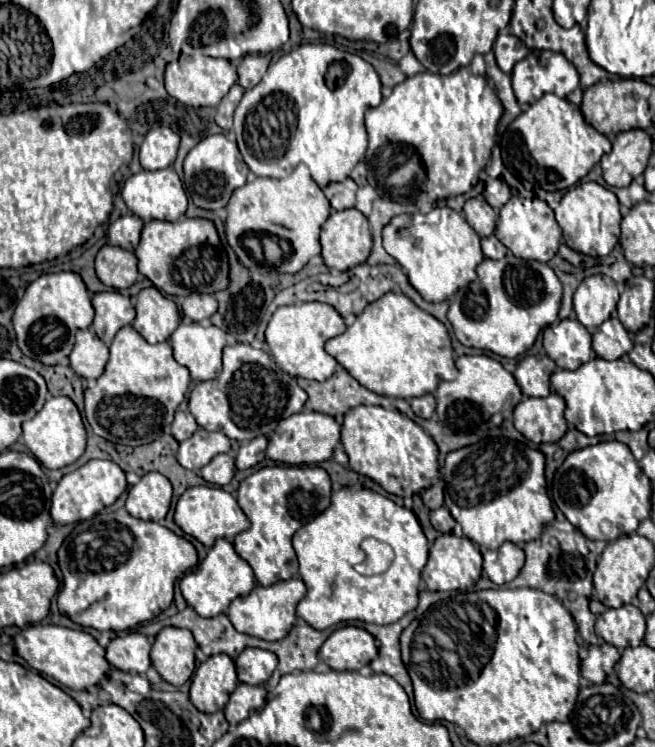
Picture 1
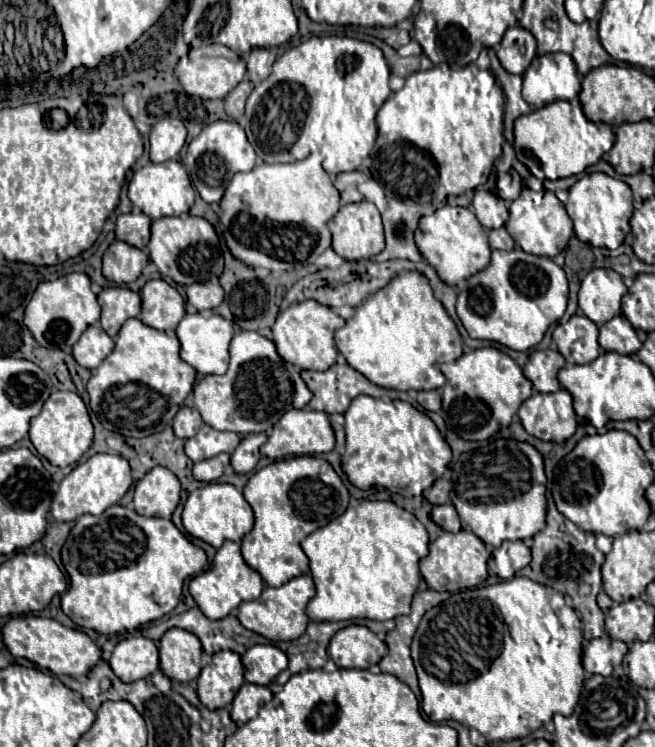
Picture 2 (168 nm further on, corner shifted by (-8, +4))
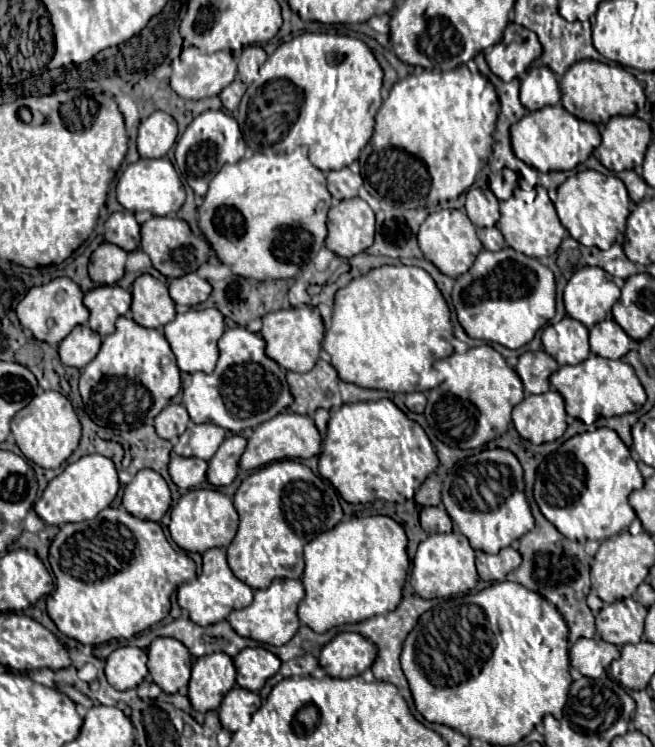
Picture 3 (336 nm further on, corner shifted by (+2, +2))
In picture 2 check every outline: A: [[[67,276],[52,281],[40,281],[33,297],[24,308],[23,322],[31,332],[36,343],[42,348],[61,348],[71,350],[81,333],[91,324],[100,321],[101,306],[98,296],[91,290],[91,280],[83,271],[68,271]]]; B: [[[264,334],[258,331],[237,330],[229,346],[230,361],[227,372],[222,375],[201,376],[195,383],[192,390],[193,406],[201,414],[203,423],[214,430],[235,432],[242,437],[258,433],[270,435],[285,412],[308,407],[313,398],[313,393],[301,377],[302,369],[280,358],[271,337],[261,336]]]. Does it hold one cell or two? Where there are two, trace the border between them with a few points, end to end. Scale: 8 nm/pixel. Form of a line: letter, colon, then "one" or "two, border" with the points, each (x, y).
A: one
B: one

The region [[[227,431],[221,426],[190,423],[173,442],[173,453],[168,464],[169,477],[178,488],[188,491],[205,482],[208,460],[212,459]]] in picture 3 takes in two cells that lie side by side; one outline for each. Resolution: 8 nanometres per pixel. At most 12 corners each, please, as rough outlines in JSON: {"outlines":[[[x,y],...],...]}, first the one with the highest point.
{"outlines":[[[190,423],[173,442],[181,457],[212,459],[227,431]],[[172,453],[169,477],[188,491],[205,482],[208,461]]]}

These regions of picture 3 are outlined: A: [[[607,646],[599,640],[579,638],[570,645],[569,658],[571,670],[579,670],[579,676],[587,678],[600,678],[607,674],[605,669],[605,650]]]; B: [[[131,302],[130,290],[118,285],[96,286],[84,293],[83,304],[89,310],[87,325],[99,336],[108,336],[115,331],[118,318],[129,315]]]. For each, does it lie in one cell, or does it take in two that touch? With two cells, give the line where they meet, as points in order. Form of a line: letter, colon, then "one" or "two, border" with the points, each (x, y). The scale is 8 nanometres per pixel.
A: one
B: one

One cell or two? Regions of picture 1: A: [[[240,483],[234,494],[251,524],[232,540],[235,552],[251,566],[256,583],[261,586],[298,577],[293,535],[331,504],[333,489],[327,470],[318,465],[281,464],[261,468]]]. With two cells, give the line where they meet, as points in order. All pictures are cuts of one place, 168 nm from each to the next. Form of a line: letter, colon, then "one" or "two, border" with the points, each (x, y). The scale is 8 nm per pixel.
A: one

